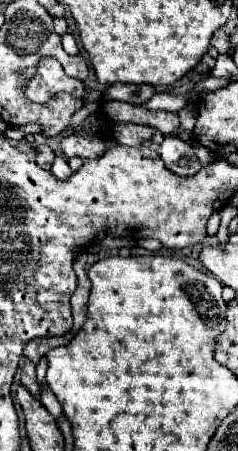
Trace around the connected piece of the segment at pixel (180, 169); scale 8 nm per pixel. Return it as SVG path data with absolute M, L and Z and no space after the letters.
M165 136L159 156L165 162L165 166L169 170L173 170L173 174L177 174L177 176L193 176L201 170L201 164L195 156L193 146L189 146L187 142L183 142L175 136Z

